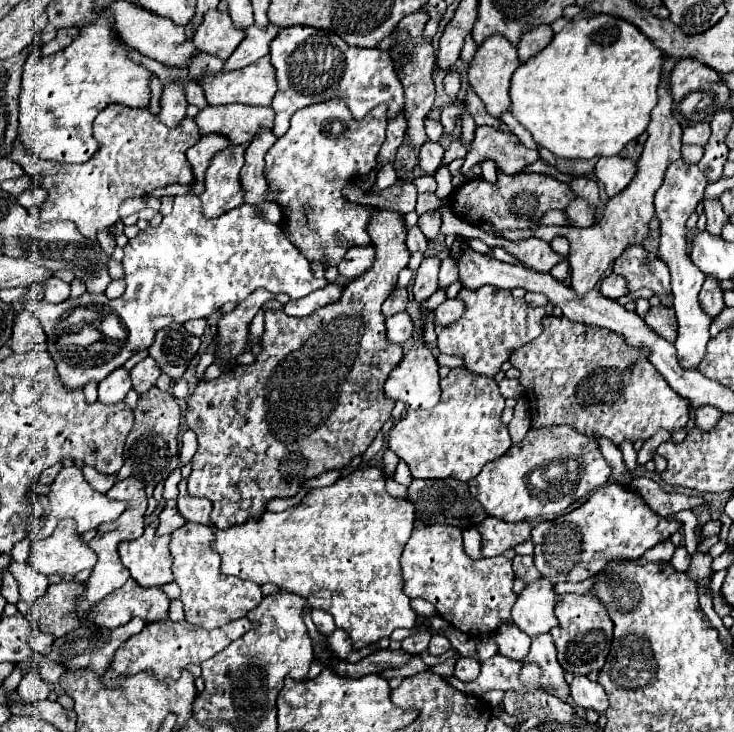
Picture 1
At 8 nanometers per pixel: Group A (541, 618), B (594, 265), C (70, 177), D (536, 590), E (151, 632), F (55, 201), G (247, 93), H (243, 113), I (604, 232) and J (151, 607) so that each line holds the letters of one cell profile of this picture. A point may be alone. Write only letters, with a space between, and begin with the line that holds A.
A D
B I
C F
E
G
H
J

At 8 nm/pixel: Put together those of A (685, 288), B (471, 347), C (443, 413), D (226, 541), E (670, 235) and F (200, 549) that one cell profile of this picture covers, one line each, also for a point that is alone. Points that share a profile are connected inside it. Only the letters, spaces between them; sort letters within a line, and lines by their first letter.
A E
B
C
D
F

